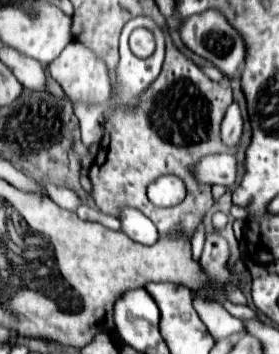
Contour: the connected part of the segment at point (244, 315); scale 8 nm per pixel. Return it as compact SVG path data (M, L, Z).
M227 301L227 303L225 303L224 308L229 313L231 313L231 315L240 319L251 319L257 317L256 312L251 308L249 308L248 306L234 304L230 301Z

